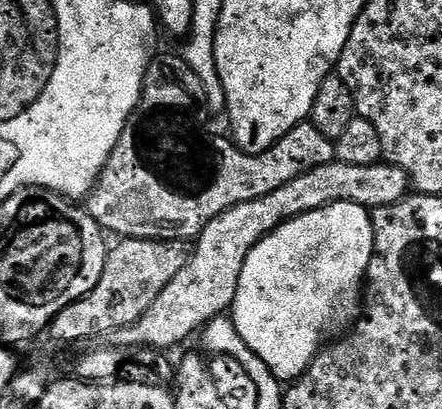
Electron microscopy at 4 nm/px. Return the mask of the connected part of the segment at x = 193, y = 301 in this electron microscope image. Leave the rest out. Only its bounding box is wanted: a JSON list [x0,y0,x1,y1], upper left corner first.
[106,159,410,350]

